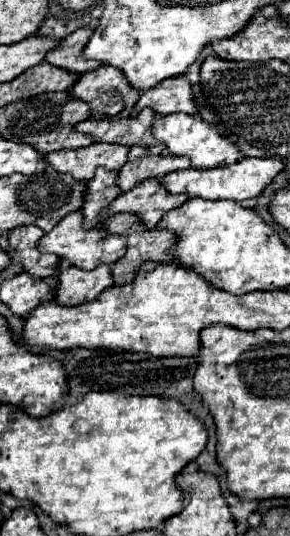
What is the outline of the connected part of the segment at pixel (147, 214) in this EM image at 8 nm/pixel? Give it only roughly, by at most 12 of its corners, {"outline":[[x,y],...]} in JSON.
{"outline":[[158,179],[118,195],[106,215],[134,213],[154,229],[188,197],[168,193]]}

